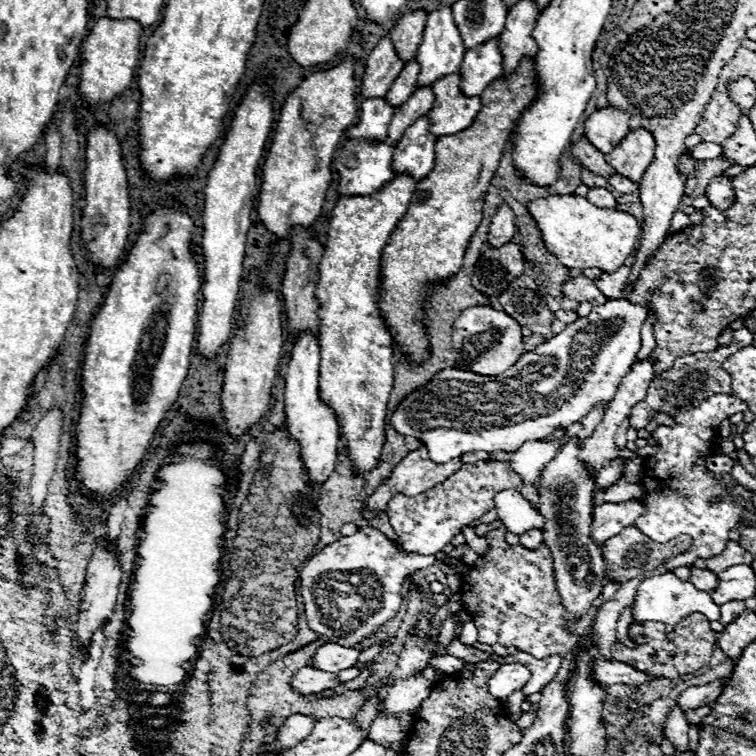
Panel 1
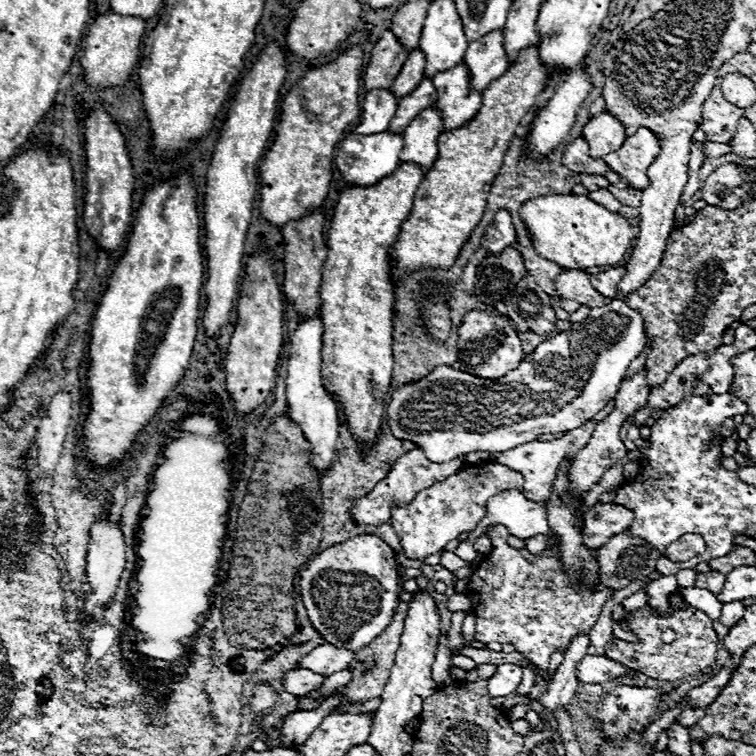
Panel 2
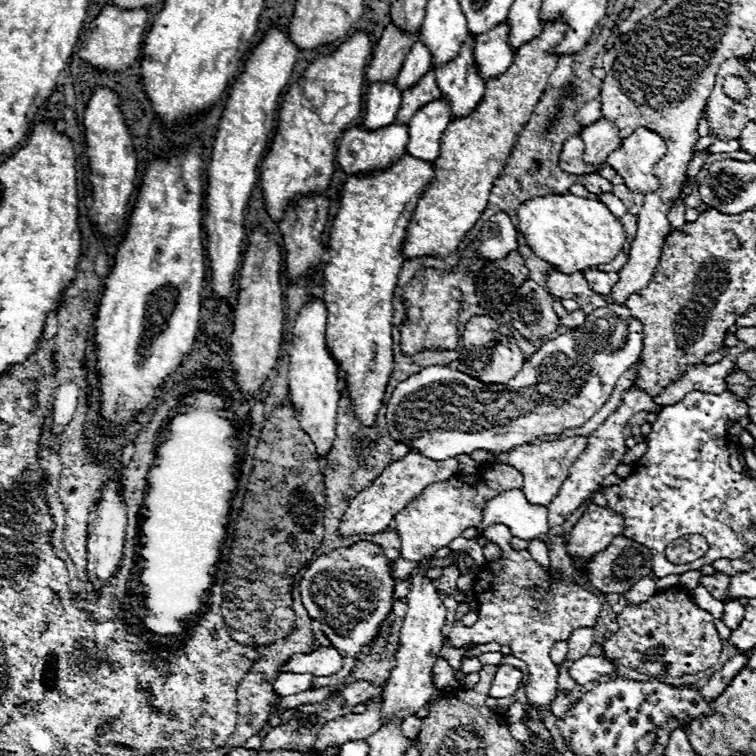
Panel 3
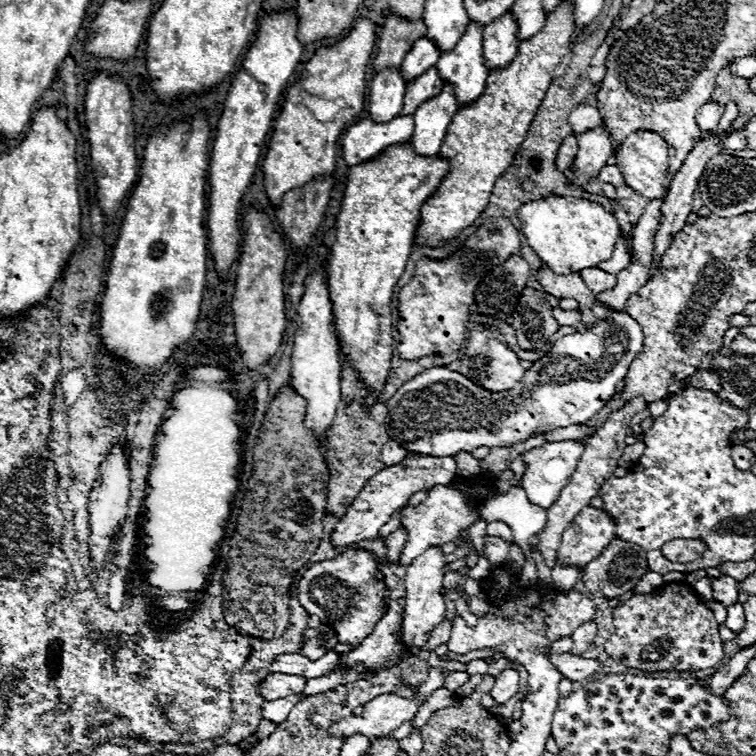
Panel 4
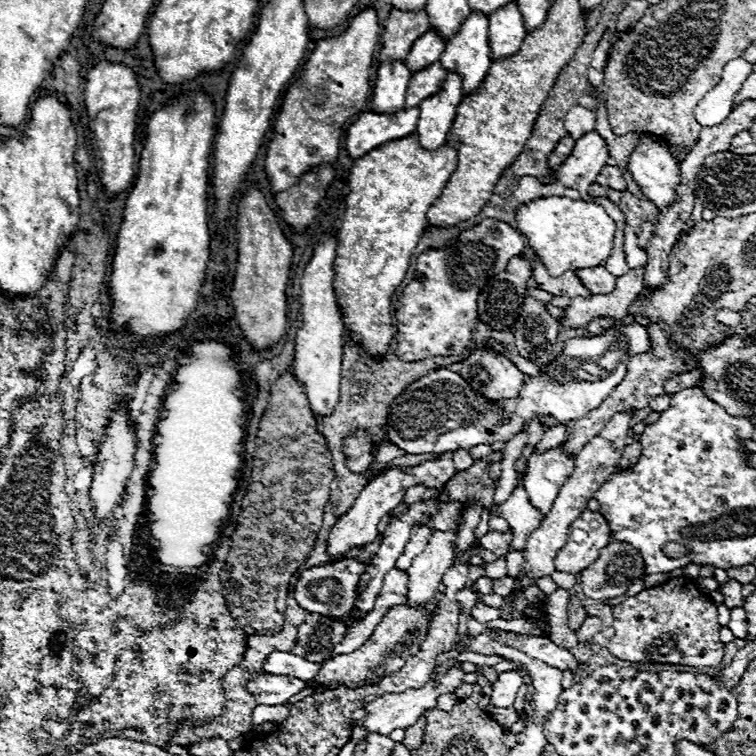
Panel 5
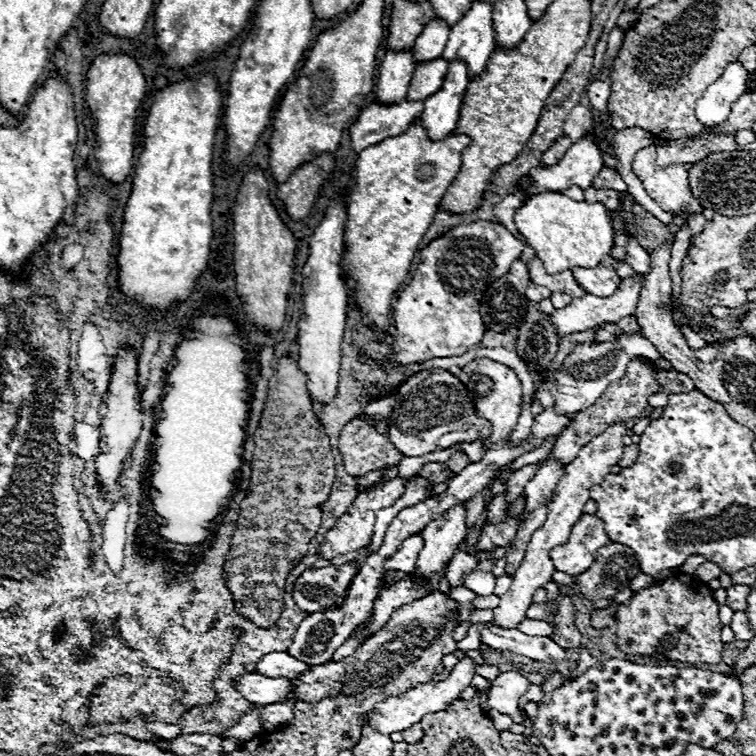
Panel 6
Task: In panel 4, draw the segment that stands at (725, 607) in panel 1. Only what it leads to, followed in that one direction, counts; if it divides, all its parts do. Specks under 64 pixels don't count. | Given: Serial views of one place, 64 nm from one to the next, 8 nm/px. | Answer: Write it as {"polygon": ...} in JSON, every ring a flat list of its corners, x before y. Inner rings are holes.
{"polygon":[[732,604,732,606,728,606,728,620,724,622,732,632,740,632,740,628,744,626,744,608,742,608,742,604]]}

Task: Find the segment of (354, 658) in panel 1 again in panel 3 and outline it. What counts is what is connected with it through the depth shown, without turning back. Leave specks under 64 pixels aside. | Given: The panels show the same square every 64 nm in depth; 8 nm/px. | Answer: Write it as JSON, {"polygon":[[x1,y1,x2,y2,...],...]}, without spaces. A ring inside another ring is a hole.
{"polygon":[[320,648,310,654,298,654,292,656,284,672,310,672,314,676,330,676,336,674,344,664,344,656,336,648]]}

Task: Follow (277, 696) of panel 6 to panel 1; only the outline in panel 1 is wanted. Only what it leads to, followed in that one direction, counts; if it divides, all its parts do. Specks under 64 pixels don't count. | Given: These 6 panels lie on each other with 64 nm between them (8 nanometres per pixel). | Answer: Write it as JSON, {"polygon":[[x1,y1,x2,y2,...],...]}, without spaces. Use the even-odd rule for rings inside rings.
{"polygon":[[302,668,294,678,292,686,302,694,314,694,314,690,334,690,336,686,344,684,332,672,320,672,318,668]]}

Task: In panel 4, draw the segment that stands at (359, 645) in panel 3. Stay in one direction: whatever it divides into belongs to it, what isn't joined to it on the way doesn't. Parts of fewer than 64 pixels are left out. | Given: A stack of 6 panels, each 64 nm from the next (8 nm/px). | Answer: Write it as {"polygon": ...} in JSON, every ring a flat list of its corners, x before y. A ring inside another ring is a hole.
{"polygon":[[350,548,304,570,298,582,298,600,308,614,318,616,322,624,328,624,336,632,338,644,350,644,352,648,356,648,366,636,372,634,376,622,384,616,388,586,384,582,384,576,378,576,378,566,380,560,372,552]]}

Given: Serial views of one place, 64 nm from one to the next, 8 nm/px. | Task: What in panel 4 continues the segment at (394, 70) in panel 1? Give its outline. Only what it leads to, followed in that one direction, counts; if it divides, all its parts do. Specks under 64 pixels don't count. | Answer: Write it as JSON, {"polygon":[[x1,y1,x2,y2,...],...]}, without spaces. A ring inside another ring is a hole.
{"polygon":[[388,16,382,28,380,40,378,40,378,50,372,62,372,72,378,74,384,68,400,68,412,44,420,40,424,34,426,34,426,26,422,20,406,22,398,16]]}

